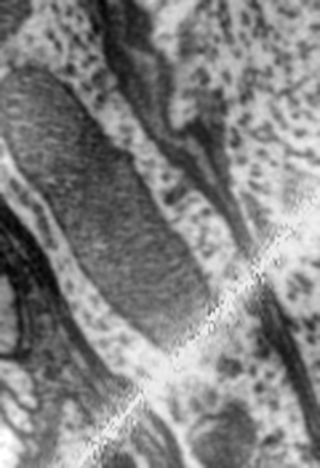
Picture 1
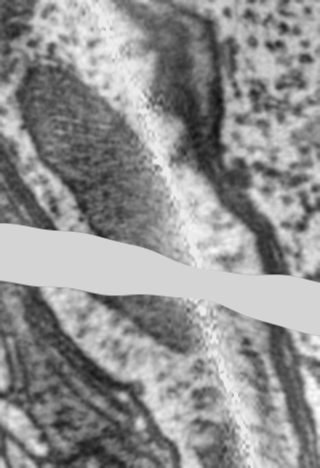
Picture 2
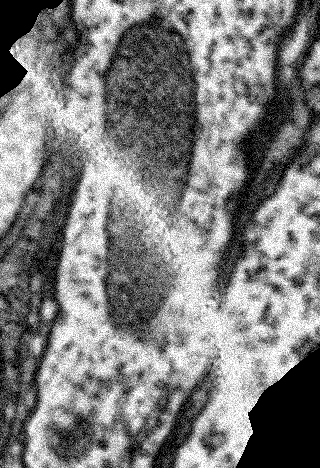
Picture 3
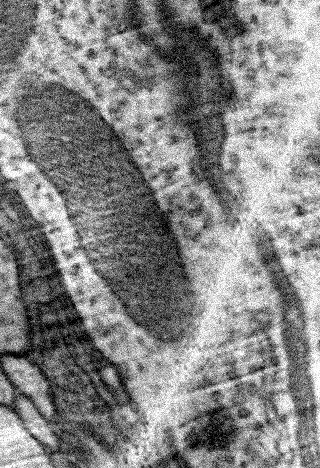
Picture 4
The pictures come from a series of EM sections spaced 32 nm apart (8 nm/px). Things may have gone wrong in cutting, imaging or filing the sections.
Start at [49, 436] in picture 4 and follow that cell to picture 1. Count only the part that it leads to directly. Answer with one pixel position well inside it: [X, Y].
[19, 418]

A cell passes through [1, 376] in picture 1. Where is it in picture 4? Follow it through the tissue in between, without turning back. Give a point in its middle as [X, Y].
[28, 379]

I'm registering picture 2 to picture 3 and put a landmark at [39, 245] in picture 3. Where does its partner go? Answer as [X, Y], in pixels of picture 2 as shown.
[52, 362]

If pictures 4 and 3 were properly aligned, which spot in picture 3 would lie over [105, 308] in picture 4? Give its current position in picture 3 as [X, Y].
[89, 264]

